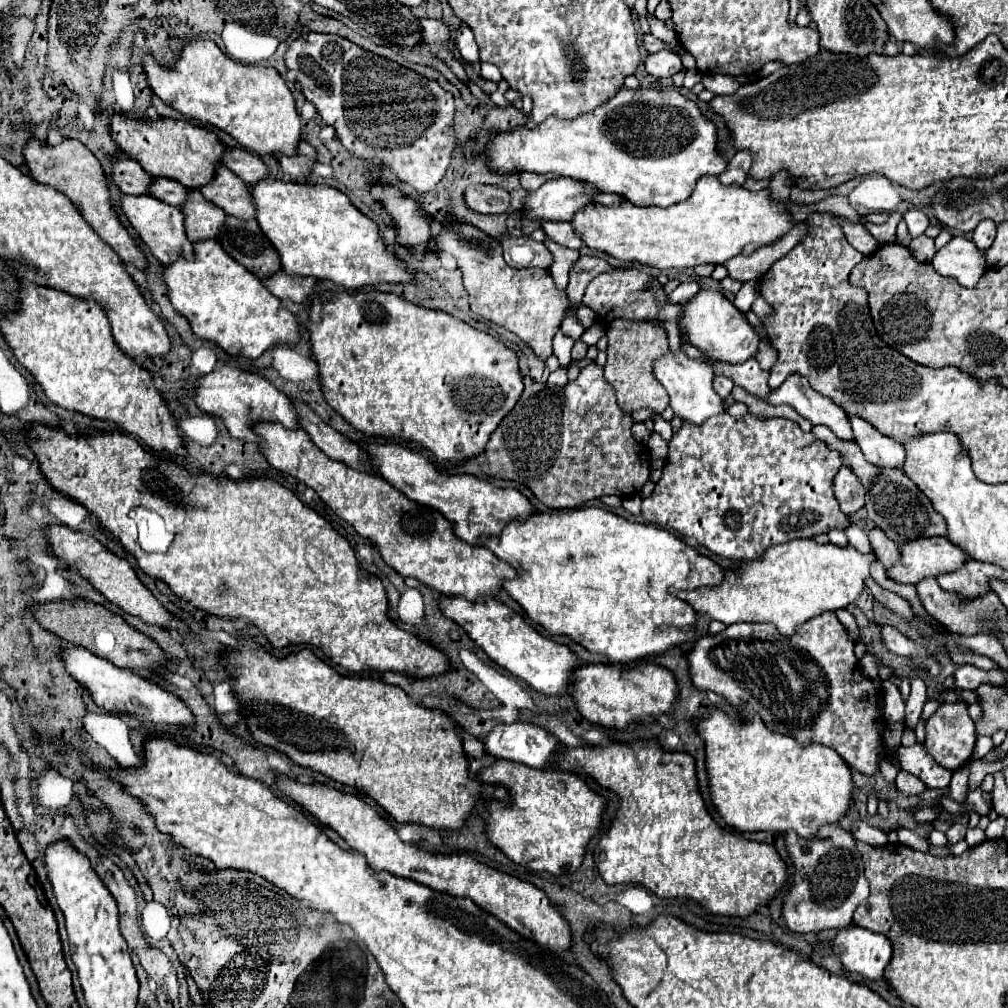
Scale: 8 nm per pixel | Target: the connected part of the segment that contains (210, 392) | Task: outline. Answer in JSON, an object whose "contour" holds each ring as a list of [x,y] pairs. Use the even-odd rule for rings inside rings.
{"contour":[[[233,366],[215,368],[211,374],[199,378],[195,390],[195,402],[203,412],[223,418],[229,434],[245,442],[261,444],[261,438],[255,432],[255,424],[259,422],[281,422],[289,430],[299,428],[299,416],[295,404],[287,394],[277,390],[269,380],[261,378],[259,374],[245,372]]]}

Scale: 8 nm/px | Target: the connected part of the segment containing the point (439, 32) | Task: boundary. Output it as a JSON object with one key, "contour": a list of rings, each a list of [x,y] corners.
{"contour":[[[421,18],[419,20],[419,26],[421,26],[423,40],[431,44],[433,52],[437,52],[437,56],[455,72],[455,76],[459,80],[469,82],[469,76],[465,72],[463,62],[459,62],[459,60],[453,58],[453,50],[447,44],[447,40],[449,40],[449,28],[441,20],[431,20],[431,18]]]}

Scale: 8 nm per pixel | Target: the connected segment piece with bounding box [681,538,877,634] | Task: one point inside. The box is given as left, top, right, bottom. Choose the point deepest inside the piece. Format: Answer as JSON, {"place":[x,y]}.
{"place":[792,583]}

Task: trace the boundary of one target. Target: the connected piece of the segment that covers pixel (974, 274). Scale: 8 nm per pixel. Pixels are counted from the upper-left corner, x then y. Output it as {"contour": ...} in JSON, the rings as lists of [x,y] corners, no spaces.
{"contour":[[[955,236],[947,246],[937,250],[933,256],[933,268],[941,276],[953,276],[961,286],[973,288],[979,276],[987,270],[987,262],[981,250],[971,240]]]}

